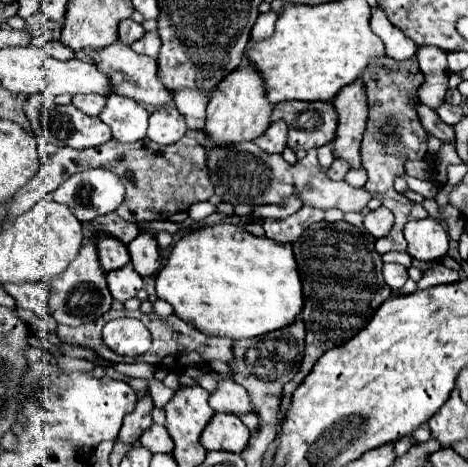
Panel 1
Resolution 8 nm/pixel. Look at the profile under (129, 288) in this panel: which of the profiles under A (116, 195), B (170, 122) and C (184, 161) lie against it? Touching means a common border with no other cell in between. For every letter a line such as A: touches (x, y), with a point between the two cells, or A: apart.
A: apart
B: apart
C: apart

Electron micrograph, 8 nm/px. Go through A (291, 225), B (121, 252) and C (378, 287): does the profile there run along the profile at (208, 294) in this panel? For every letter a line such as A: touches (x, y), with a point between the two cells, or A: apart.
A: touches (278, 241)
B: apart
C: touches (299, 278)

